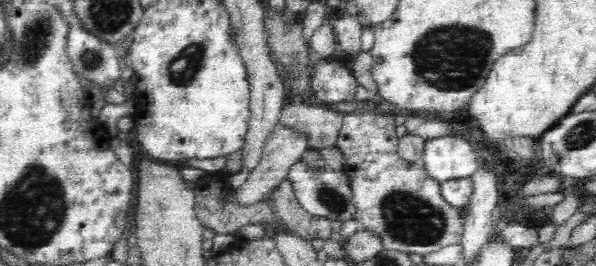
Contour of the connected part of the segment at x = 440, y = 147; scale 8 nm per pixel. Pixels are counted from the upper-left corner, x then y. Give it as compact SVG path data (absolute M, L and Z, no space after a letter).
M443 136L427 140L422 163L427 174L440 184L470 179L478 167L471 143L461 136Z

